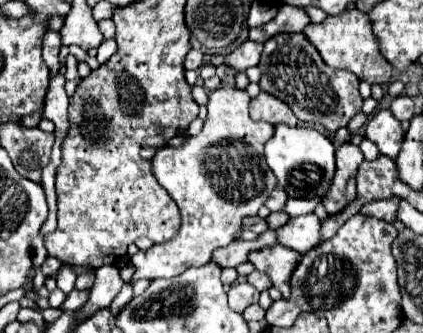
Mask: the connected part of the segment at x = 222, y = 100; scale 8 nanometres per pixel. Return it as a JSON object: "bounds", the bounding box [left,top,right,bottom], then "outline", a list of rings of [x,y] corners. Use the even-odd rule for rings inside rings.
{"bounds":[129,87,277,285],"outline":[[[219,87],[209,95],[209,115],[205,119],[205,125],[199,135],[189,137],[181,147],[169,147],[159,151],[153,157],[153,175],[161,183],[161,187],[173,197],[181,211],[181,229],[179,235],[173,237],[173,241],[157,243],[147,251],[139,251],[131,257],[131,263],[135,267],[135,273],[129,281],[133,285],[137,279],[157,279],[157,277],[175,277],[185,267],[199,267],[201,263],[207,263],[211,253],[217,247],[225,247],[233,241],[235,233],[241,231],[243,219],[257,215],[259,207],[265,205],[265,199],[271,195],[271,191],[277,187],[277,177],[269,169],[263,149],[265,143],[273,137],[275,127],[269,123],[257,123],[247,113],[249,95],[237,87]],[[245,157],[251,157],[251,163],[243,163]]]}

